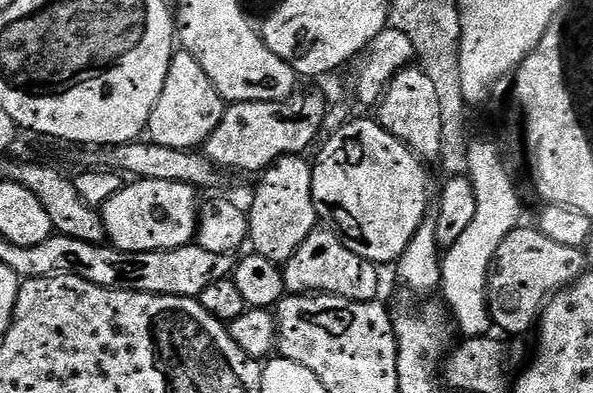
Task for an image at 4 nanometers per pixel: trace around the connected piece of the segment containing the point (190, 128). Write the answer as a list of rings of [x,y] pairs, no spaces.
[[[179,50],[169,62],[169,74],[165,74],[165,86],[149,114],[145,132],[150,143],[173,150],[199,150],[217,130],[225,111],[223,95],[213,86],[213,78],[205,74],[201,62],[193,54]]]

